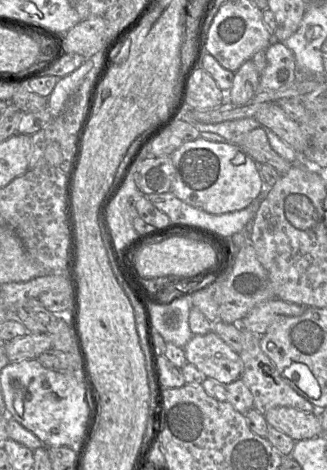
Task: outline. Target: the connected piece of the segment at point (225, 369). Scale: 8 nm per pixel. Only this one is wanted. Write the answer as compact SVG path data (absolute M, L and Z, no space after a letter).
M214 331L193 335L184 350L187 361L207 378L224 385L241 379L243 362L240 355Z

